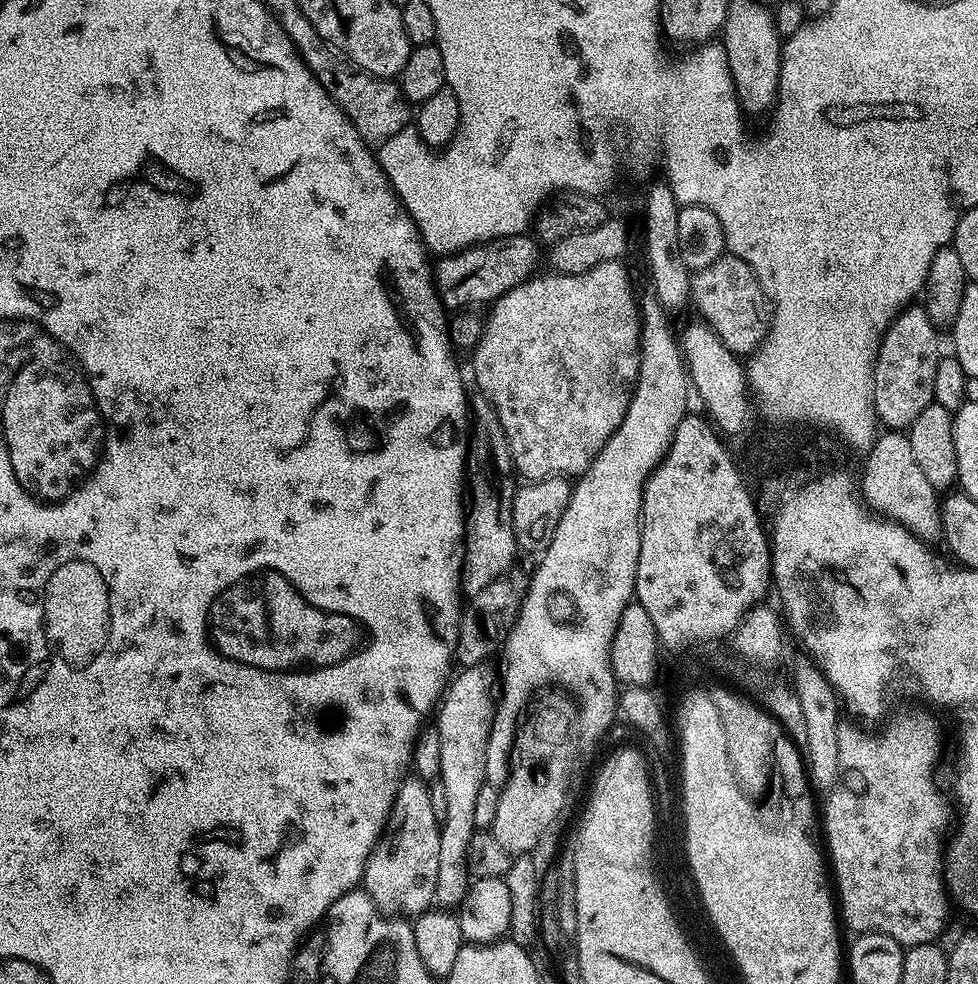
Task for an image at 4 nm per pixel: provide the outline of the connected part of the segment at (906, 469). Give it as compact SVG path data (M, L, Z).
M884 430L877 435L875 442L872 443L872 447L867 449L866 455L868 456L864 460L864 473L858 476L858 488L862 493L863 499L867 501L873 509L876 509L879 513L887 514L891 519L897 523L904 524L907 528L911 529L916 536L919 536L921 540L928 542L931 541L931 536L934 538L940 536L940 501L941 497L938 495L938 490L934 486L930 486L929 480L926 478L926 474L922 474L922 466L918 466L917 460L914 458L914 450L910 450L910 442L907 435L900 430Z

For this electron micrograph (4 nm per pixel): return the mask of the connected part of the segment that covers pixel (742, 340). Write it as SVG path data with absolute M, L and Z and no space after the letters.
M725 254L716 259L708 268L701 268L692 278L691 303L700 307L700 312L705 321L719 336L720 341L737 357L748 358L753 352L760 349L761 344L768 339L770 329L770 300L766 295L766 288L762 285L761 277L754 274L754 270L742 258Z

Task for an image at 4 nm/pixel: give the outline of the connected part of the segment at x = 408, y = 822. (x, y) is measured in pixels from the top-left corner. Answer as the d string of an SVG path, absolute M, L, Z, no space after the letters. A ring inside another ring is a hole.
M417 776L405 777L392 803L385 832L364 867L364 891L381 910L410 916L427 911L436 897L440 846L440 823L431 805L427 783Z

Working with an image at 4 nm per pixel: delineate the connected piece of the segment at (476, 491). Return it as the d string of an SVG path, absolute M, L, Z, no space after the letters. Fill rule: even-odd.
M476 394L470 400L470 443L466 461L466 484L472 501L466 504L464 529L464 566L460 570L463 591L474 597L505 575L504 571L518 556L512 525L512 503L518 487L514 465L502 422L487 396Z

